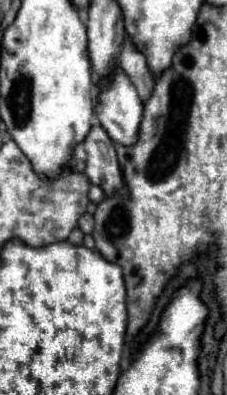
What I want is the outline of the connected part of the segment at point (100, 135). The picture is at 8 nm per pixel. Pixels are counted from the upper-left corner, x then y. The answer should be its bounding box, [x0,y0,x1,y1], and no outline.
[84,124,124,194]

